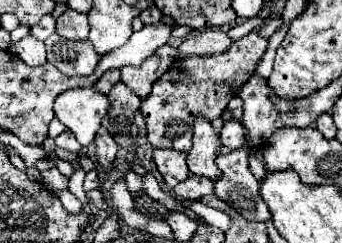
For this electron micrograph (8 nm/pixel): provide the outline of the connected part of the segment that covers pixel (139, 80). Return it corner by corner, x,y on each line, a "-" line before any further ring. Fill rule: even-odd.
151,55
137,67
121,67
121,81
139,97
151,93
151,85
171,67
173,59

